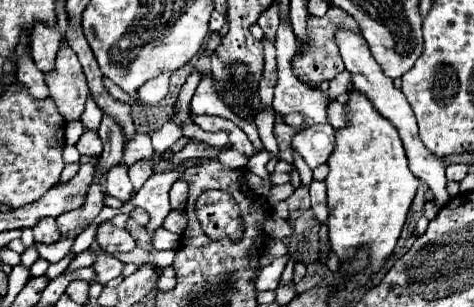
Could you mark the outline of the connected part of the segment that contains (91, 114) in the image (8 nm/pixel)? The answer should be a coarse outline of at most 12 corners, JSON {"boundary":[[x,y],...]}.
{"boundary":[[87,97],[87,107],[81,115],[81,123],[87,129],[97,131],[101,117],[101,109]]}

